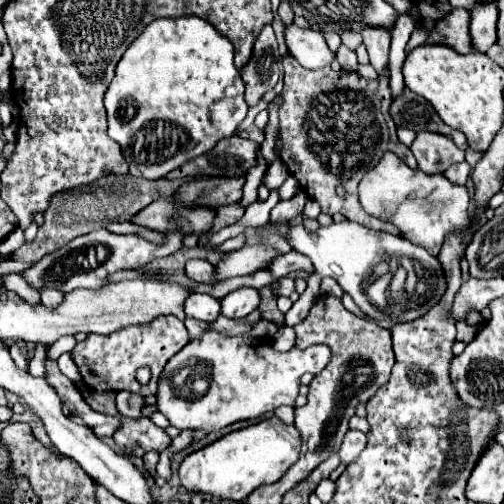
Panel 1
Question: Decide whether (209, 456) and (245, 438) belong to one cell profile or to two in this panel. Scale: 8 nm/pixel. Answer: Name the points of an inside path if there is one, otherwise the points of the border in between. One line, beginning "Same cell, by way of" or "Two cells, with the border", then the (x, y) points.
Same cell, by way of (227, 447)

